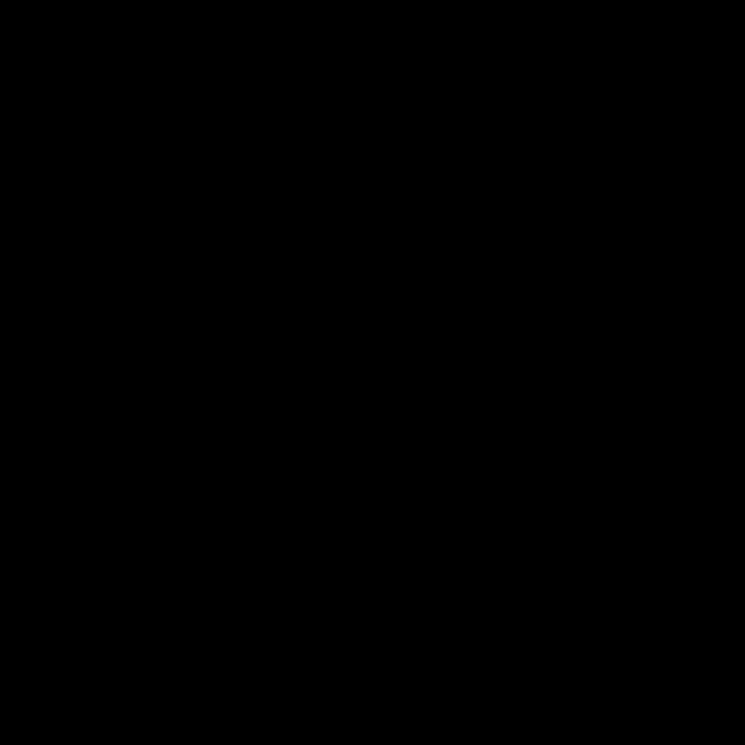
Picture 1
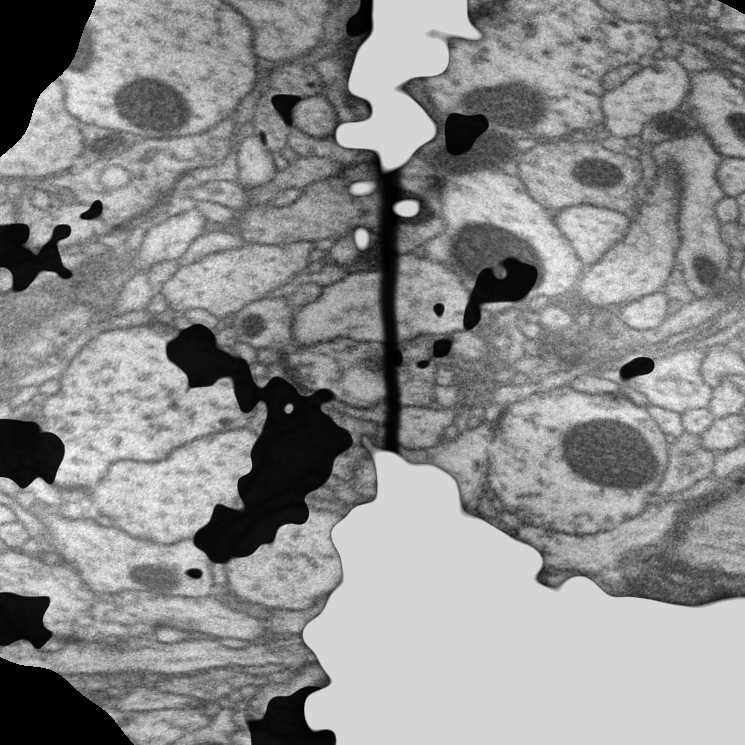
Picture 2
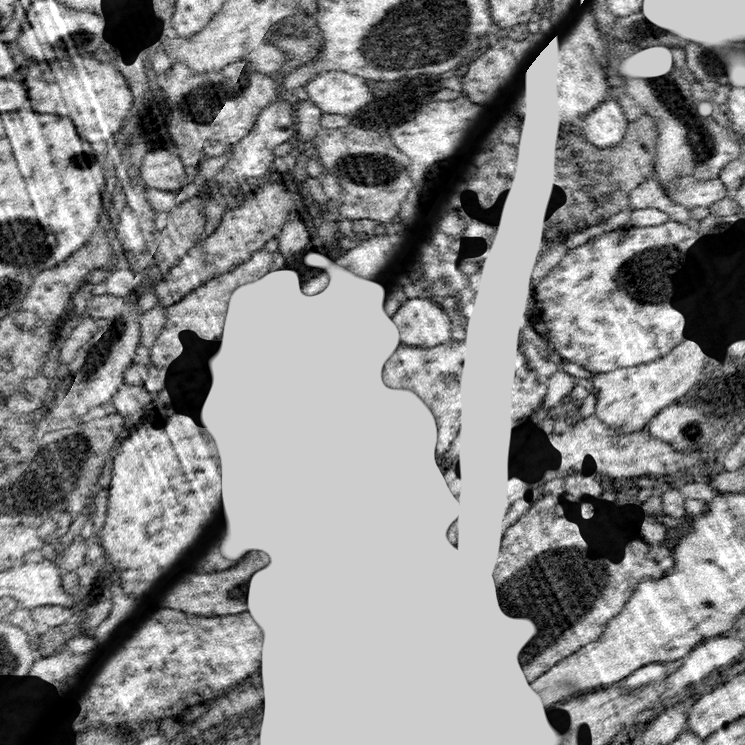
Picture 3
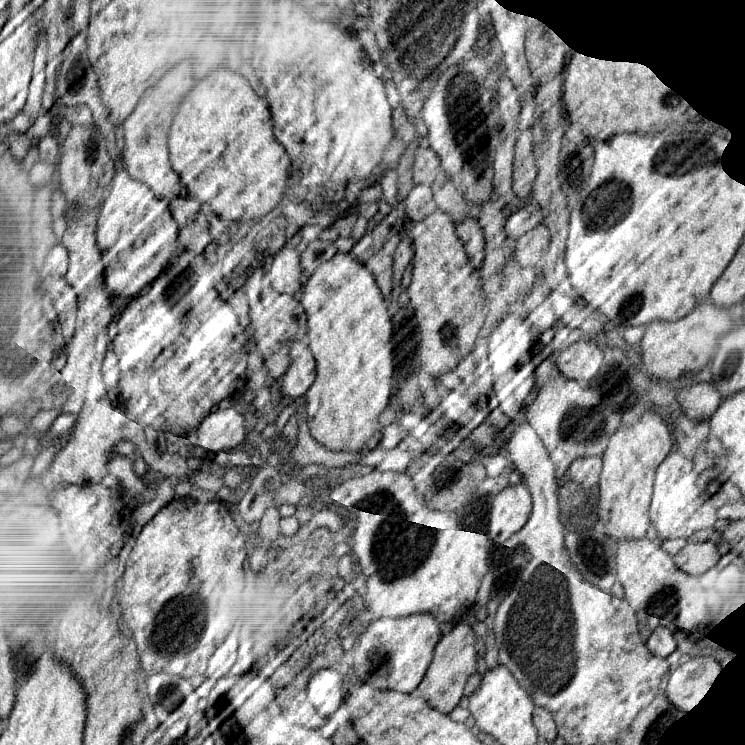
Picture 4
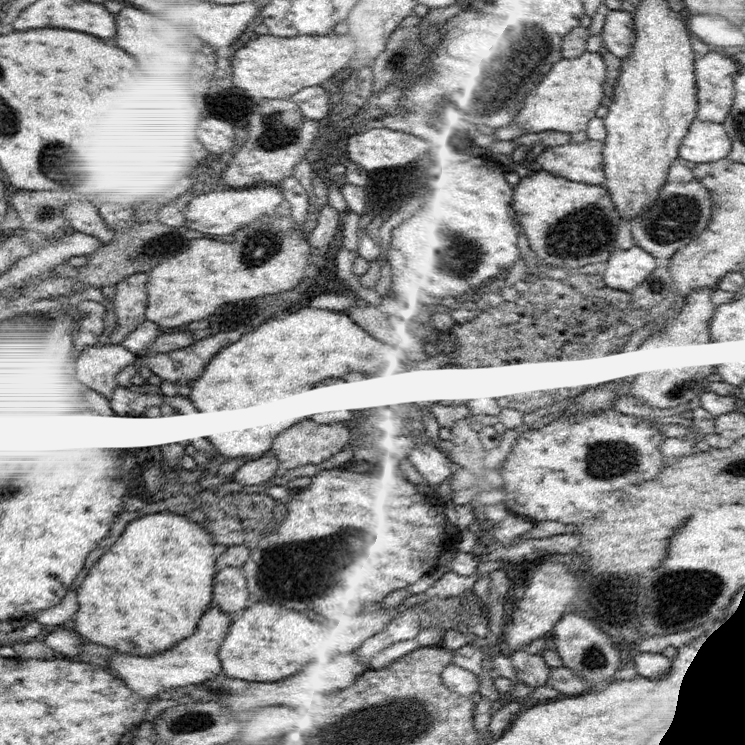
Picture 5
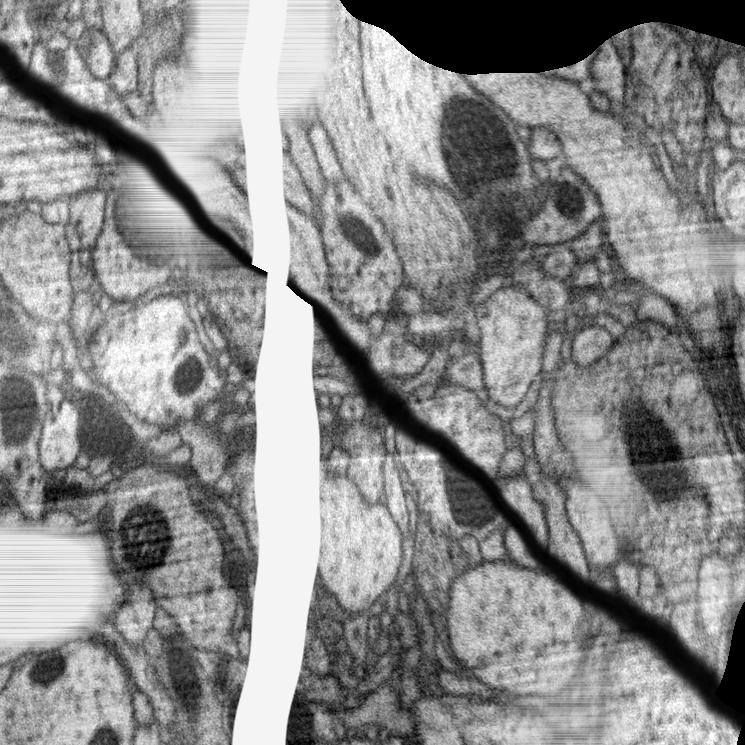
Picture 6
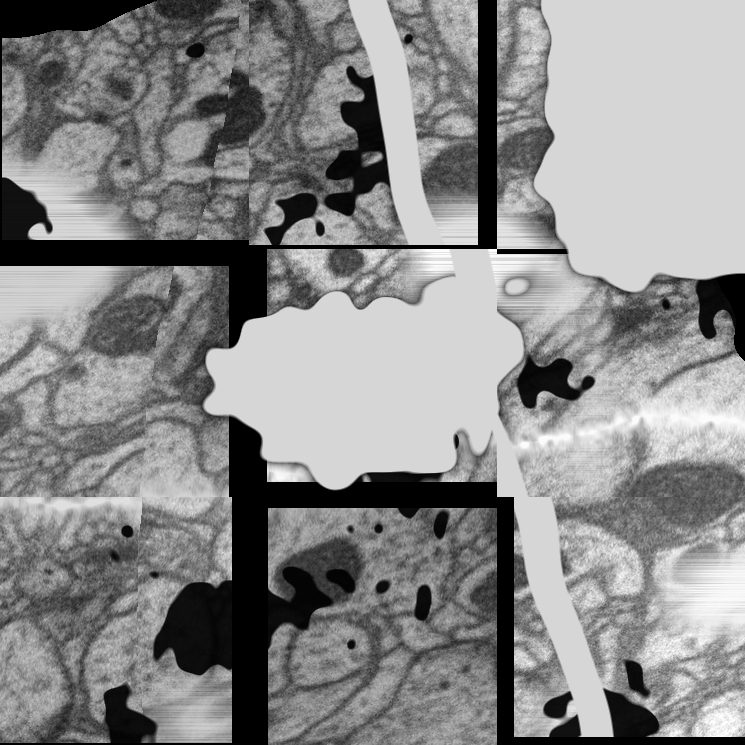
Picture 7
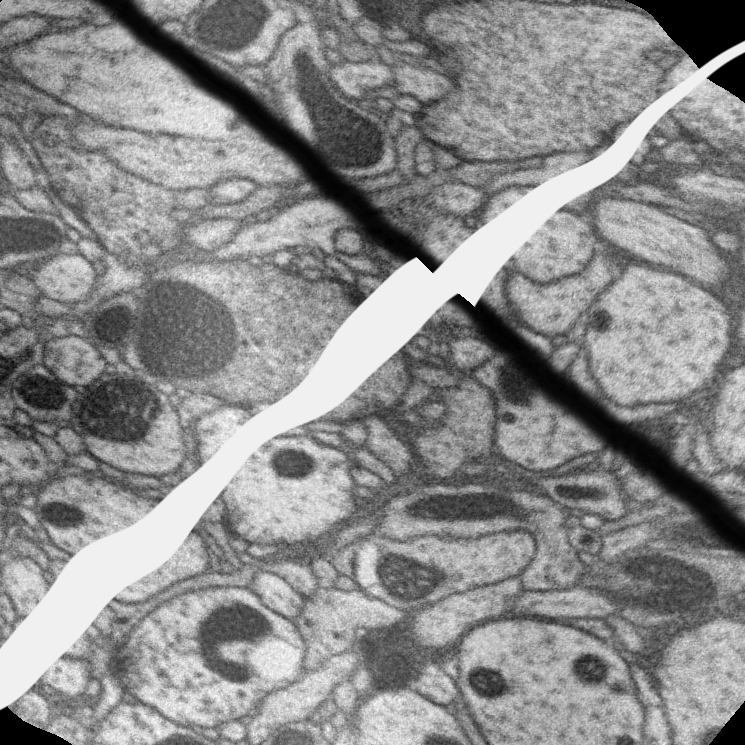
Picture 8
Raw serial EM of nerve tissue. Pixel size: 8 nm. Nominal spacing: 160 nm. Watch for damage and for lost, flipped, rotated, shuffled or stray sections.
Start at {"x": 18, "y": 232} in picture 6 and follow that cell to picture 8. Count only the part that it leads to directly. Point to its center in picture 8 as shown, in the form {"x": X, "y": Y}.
{"x": 94, "y": 519}

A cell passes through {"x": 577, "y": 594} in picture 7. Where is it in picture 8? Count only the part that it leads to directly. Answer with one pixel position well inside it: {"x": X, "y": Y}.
{"x": 352, "y": 78}

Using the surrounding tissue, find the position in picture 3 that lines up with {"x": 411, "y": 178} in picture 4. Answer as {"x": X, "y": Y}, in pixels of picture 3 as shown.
{"x": 152, "y": 394}

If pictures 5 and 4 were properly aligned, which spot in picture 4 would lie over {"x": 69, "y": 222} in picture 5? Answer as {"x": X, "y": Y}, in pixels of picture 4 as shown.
{"x": 552, "y": 184}

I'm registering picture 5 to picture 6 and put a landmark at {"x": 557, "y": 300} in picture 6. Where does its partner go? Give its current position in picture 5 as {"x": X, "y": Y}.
{"x": 497, "y": 653}

